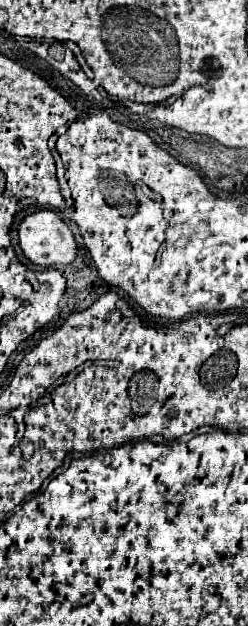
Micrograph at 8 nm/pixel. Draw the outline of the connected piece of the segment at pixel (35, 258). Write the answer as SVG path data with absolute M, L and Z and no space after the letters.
M40 209L24 217L18 227L24 255L44 269L70 265L76 259L76 241L68 225L50 209Z

